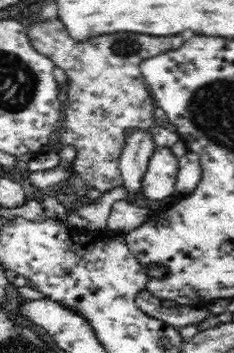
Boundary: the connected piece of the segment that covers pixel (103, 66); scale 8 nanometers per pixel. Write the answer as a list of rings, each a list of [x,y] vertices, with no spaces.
[[[58,18],[42,20],[38,24],[27,27],[27,35],[30,44],[40,54],[46,55],[56,68],[62,68],[67,74],[68,99],[64,104],[64,122],[62,130],[58,133],[58,142],[62,146],[75,146],[76,158],[73,163],[73,173],[68,178],[69,190],[76,196],[86,196],[88,189],[97,188],[98,192],[110,191],[123,184],[119,169],[120,156],[124,150],[125,135],[128,130],[151,130],[154,127],[155,102],[151,92],[140,72],[140,64],[152,56],[158,56],[166,50],[174,50],[182,46],[182,36],[146,36],[146,34],[134,34],[134,32],[118,32],[118,34],[102,34],[94,36],[86,42],[76,42],[66,32],[62,22]]]

